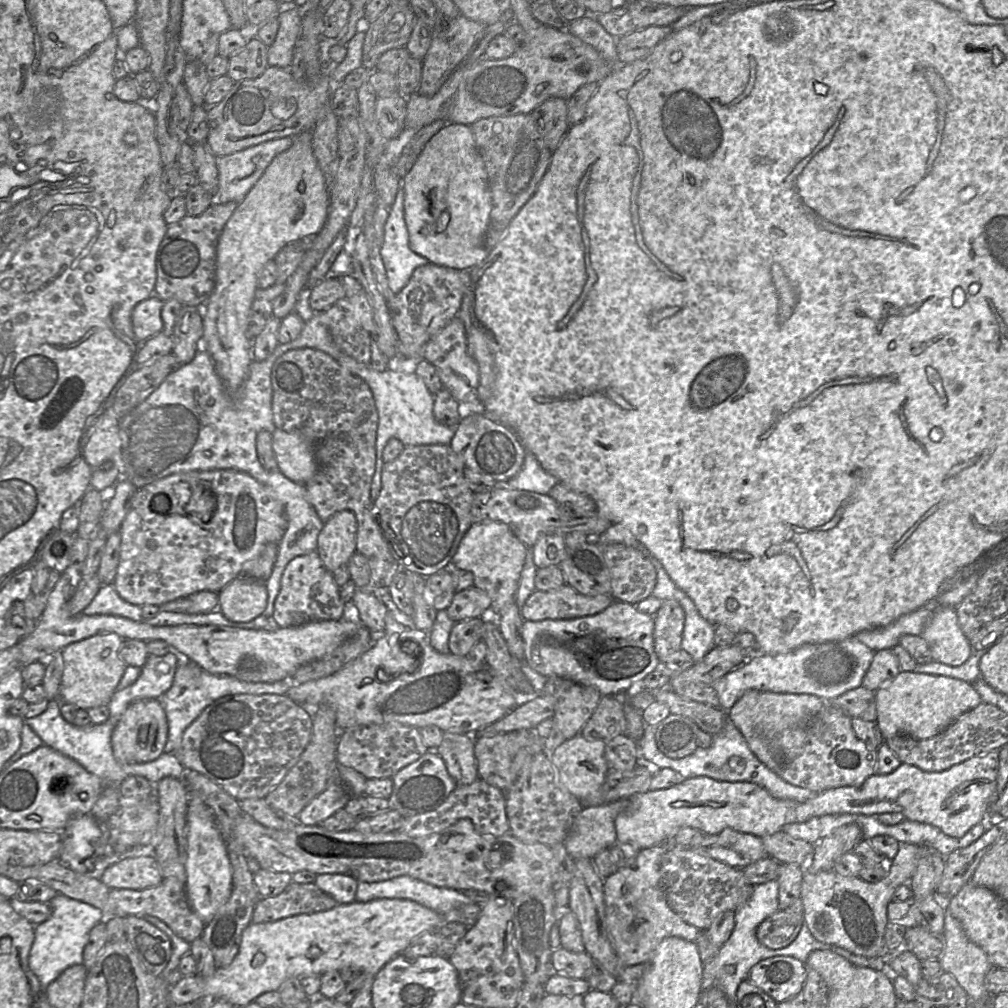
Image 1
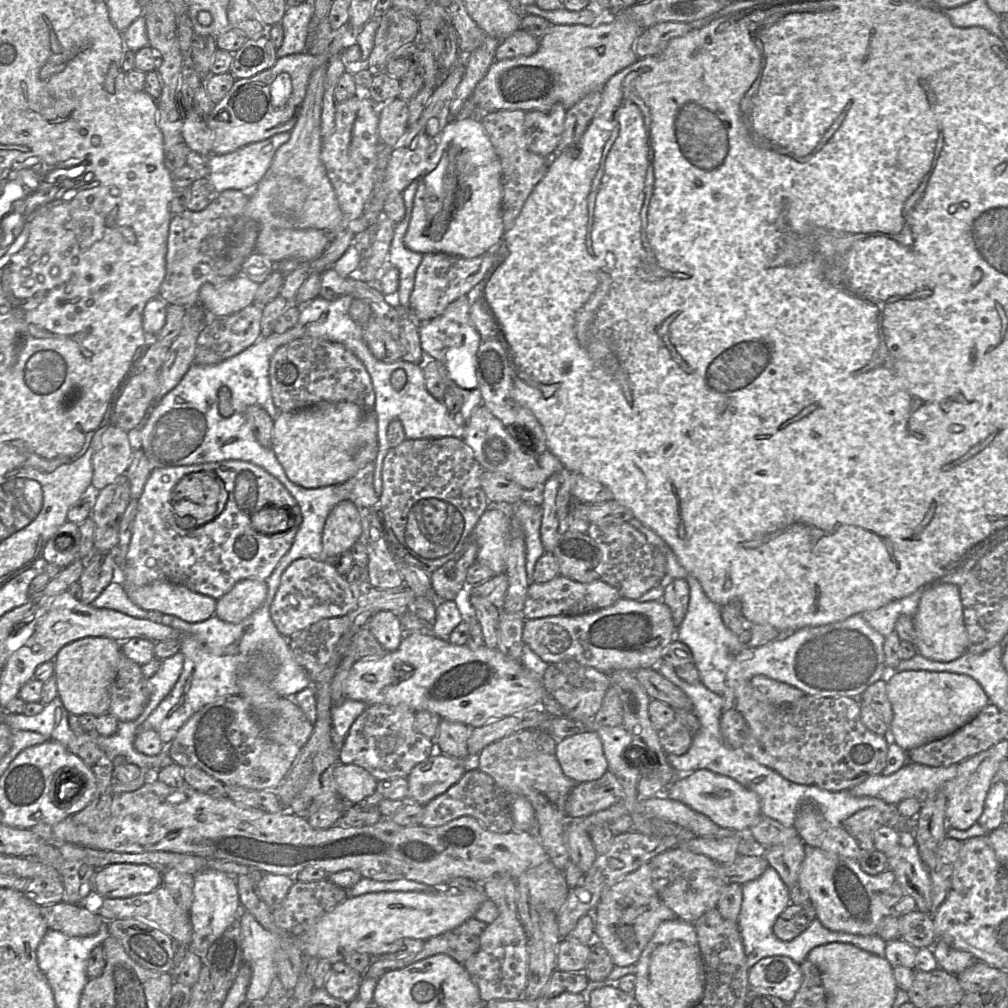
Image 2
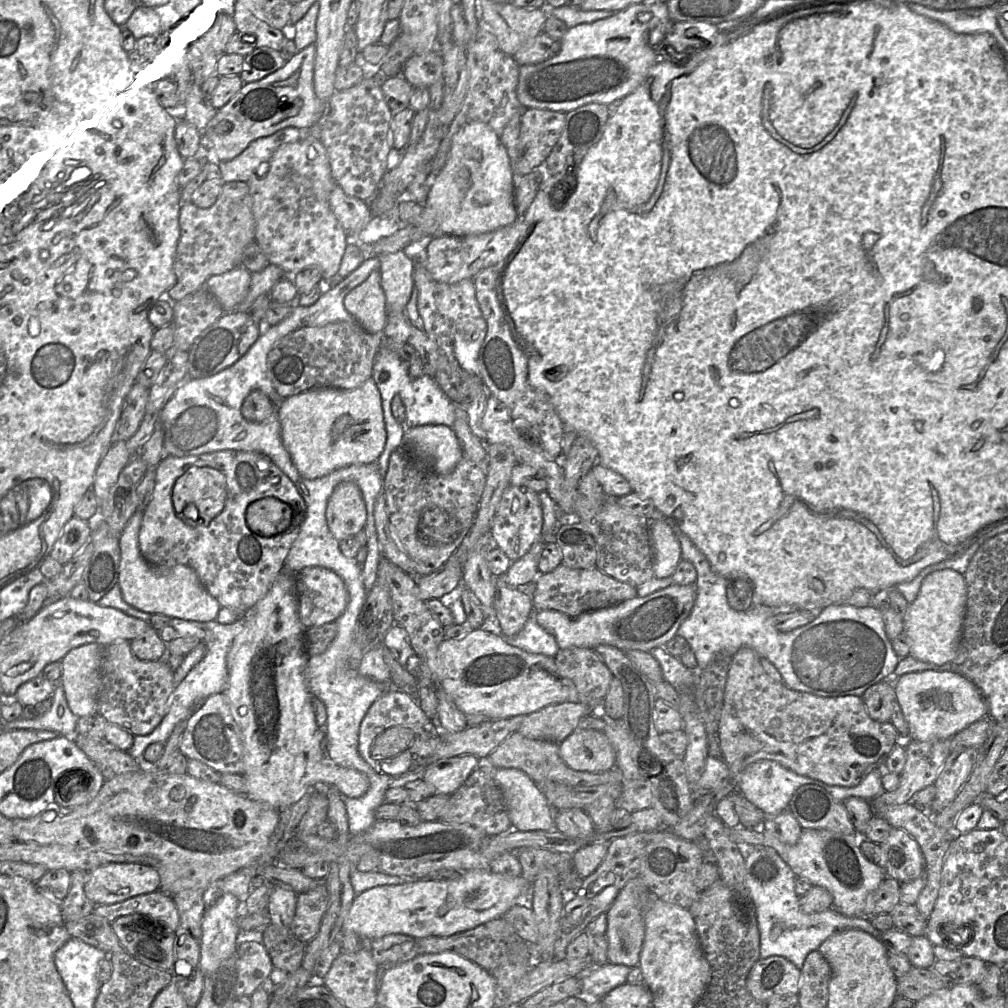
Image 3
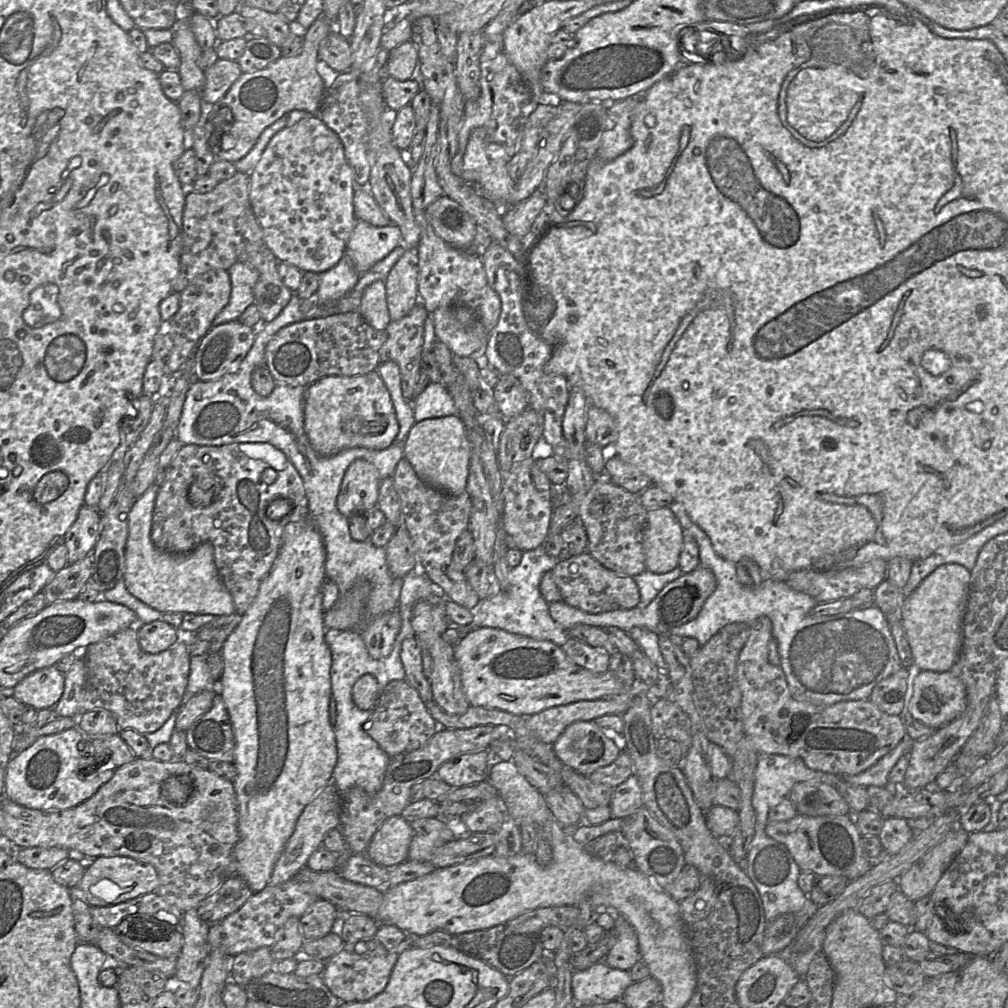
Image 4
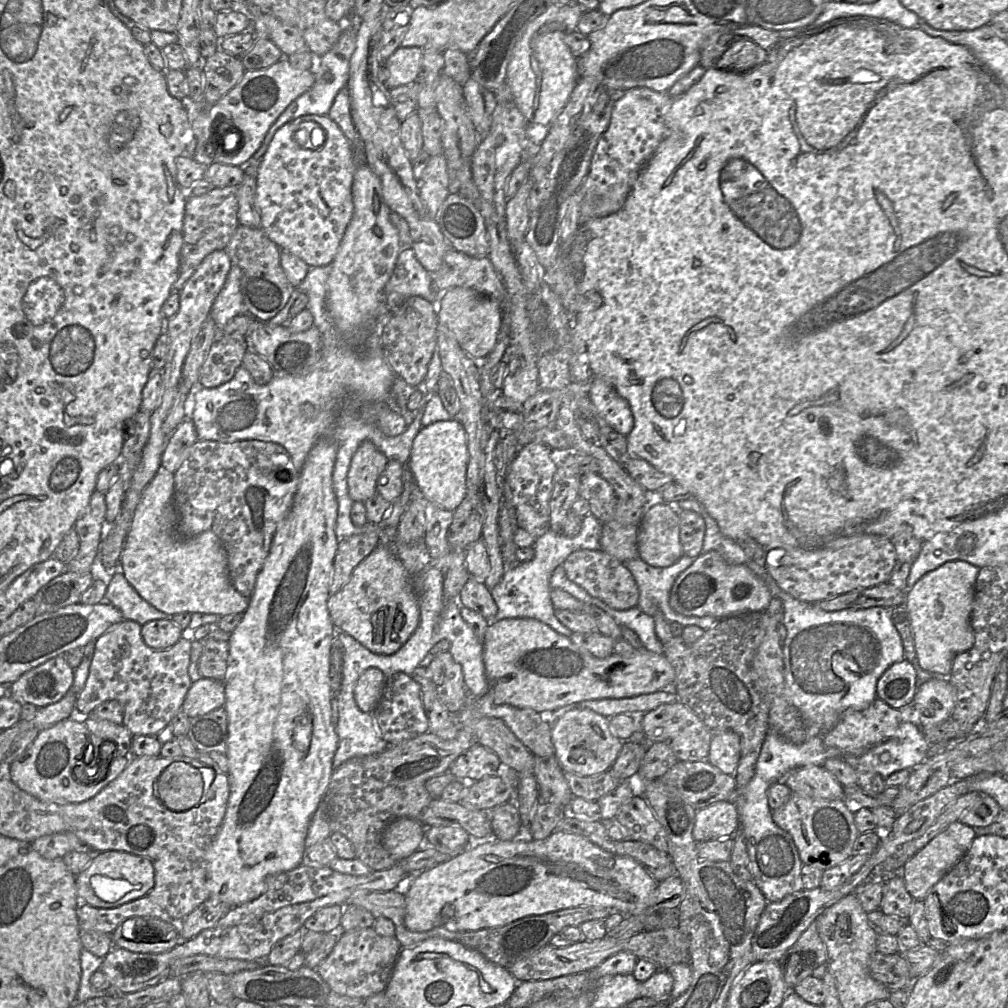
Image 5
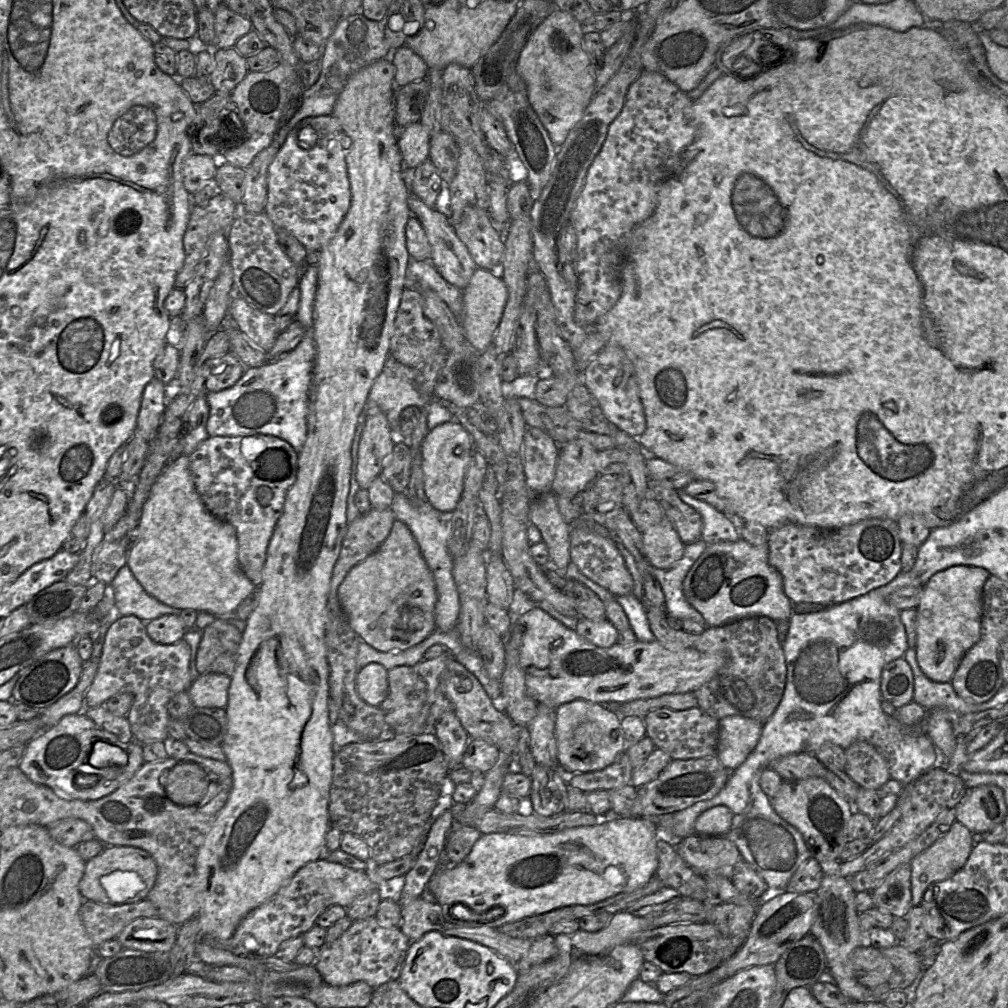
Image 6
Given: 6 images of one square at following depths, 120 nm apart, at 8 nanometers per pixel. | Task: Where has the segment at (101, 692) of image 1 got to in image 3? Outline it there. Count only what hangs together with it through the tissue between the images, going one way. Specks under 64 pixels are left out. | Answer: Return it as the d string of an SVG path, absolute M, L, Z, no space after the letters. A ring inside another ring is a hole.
M89 643L71 649L61 660L62 684L70 710L78 718L98 713L97 698L105 646Z

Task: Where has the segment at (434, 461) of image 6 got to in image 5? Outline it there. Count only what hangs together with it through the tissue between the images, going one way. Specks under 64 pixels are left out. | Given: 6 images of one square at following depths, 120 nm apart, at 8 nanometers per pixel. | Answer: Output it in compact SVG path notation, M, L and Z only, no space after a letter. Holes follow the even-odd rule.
M452 417L450 420L423 426L419 430L413 440L408 467L427 500L454 512L466 494L468 458L465 429L457 418Z

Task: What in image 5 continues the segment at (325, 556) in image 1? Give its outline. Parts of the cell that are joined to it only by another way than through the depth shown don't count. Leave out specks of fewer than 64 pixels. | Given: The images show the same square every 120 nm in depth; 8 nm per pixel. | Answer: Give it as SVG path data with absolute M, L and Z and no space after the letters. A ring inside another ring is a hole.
M365 440L359 446L347 476L348 494L353 502L365 502L377 493L378 479L388 461L371 441Z

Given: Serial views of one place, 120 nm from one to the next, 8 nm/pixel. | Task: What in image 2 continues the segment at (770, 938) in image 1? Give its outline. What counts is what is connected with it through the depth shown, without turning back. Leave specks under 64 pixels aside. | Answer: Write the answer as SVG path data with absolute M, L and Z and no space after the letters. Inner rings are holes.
M808 900L804 904L789 904L779 915L774 926L775 936L782 941L791 941L799 936L816 918L816 910Z

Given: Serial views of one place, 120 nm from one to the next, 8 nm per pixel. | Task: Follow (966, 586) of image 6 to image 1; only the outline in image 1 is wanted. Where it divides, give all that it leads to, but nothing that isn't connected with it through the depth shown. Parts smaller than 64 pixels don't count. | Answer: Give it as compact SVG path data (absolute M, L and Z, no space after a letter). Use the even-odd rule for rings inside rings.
M950 606L936 608L920 636L926 640L933 661L949 666L964 664L973 652L968 638L958 623L956 609Z

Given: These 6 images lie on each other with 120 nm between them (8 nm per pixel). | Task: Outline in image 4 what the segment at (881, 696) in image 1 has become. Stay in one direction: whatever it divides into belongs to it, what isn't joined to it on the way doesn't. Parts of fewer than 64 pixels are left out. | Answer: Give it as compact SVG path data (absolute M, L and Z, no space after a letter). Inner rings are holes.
M922 670L912 682L912 692L906 704L906 711L918 721L939 729L957 718L965 706L965 686L950 670L945 672Z

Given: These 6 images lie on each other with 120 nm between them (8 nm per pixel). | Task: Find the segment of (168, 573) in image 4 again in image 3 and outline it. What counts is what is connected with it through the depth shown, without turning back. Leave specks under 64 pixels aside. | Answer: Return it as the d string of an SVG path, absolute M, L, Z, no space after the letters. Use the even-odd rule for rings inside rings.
M136 510L120 534L120 567L118 585L124 600L135 608L152 614L198 622L215 620L220 610L218 601L202 585L195 570L186 565L151 566L141 555L138 535L144 511Z

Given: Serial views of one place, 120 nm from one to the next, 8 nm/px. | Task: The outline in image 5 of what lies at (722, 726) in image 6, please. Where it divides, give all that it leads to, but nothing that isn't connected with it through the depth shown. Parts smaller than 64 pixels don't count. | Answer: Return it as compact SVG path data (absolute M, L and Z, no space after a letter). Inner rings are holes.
M727 730L713 735L707 761L723 773L734 775L741 755L740 737Z

